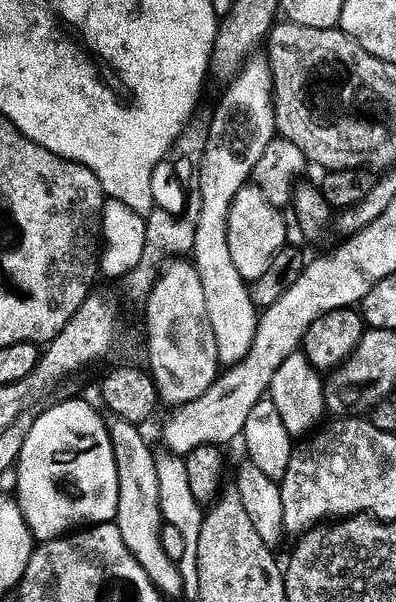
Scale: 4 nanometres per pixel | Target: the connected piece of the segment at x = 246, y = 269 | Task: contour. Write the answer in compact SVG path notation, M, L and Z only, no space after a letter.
M245 186L236 194L227 220L228 247L236 270L245 281L253 282L263 278L272 260L287 246L286 220L282 215L256 186Z

